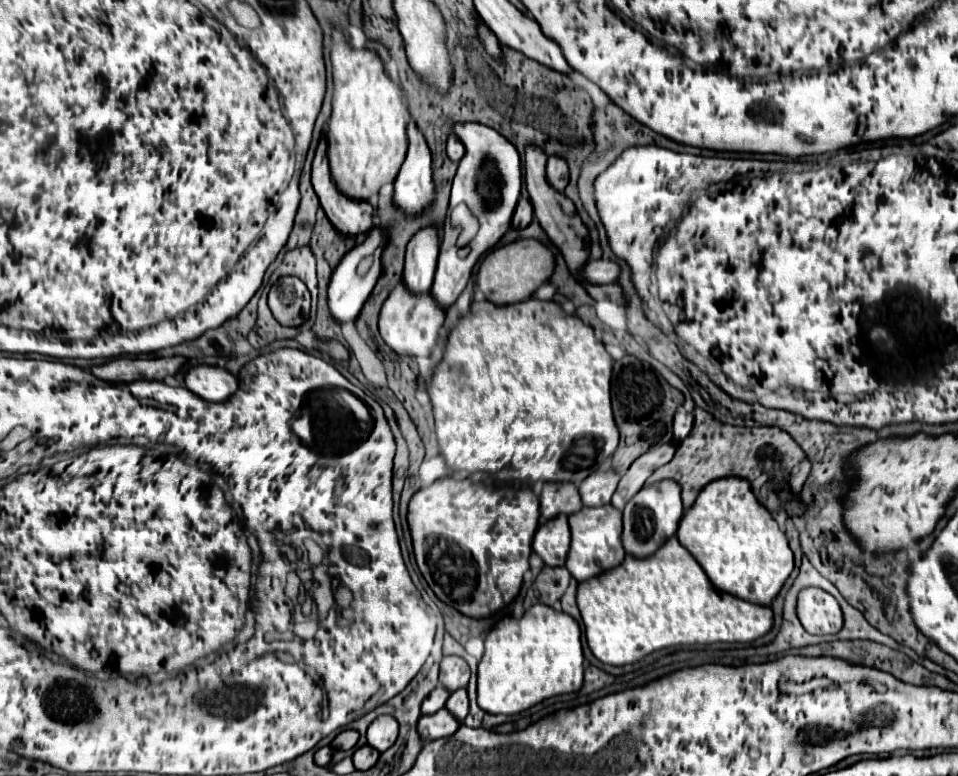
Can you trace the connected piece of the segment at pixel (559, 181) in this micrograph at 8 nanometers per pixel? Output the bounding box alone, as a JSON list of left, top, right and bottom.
[546,156,570,192]

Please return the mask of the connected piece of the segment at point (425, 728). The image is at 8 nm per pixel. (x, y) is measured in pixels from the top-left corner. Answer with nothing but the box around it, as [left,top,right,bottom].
[418,708,460,742]

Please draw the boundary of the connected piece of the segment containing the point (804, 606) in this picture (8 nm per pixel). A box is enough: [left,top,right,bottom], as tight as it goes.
[796,588,842,634]

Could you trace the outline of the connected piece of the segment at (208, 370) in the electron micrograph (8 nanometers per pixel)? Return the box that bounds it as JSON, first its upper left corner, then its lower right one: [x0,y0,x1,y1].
[186,364,238,402]

